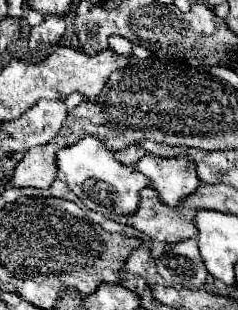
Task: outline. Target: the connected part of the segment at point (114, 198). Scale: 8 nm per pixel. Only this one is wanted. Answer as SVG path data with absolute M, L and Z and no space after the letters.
M84 136L76 144L58 152L58 170L64 174L68 188L82 200L82 204L106 218L130 216L138 210L140 190L150 186L150 180L134 168L124 166L96 136Z

